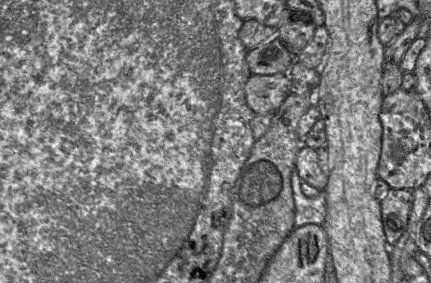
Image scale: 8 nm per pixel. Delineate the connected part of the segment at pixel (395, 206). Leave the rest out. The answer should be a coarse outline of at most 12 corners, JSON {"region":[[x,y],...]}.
{"region":[[392,189],[380,200],[388,246],[403,234],[413,191]]}

